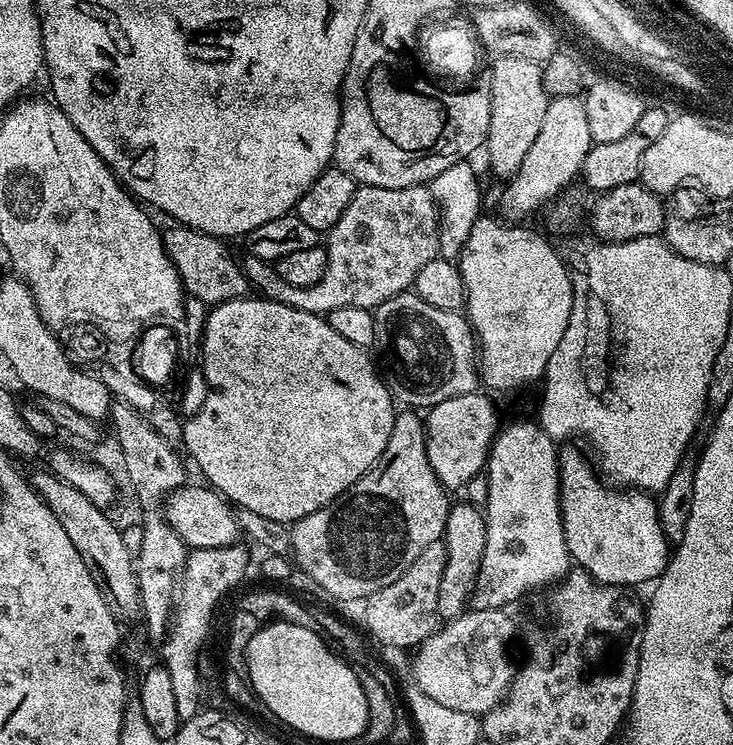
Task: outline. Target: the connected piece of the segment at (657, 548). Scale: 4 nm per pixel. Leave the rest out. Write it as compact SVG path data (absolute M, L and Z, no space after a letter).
M561 447L559 453L560 513L569 557L584 571L589 572L599 584L629 586L628 584L644 584L647 580L659 581L660 575L668 568L670 545L660 525L657 501L653 497L651 500L647 496L649 493L644 490L621 490L619 487L609 486L598 475L593 461L589 457L588 461L576 448Z

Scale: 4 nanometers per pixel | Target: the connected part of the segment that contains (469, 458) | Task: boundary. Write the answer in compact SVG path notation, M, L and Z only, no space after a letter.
M477 390L462 394L458 398L446 398L426 412L426 431L428 434L428 457L434 474L444 484L445 489L463 489L470 478L481 475L488 462L488 449L498 435L502 421L496 417L493 397Z

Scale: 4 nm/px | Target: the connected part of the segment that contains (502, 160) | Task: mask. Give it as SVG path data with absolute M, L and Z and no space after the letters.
M497 56L492 60L490 73L490 130L486 141L488 164L496 176L511 178L522 166L522 158L526 158L526 150L534 138L538 138L538 130L542 126L542 118L546 115L546 106L550 99L544 88L541 65L522 57Z

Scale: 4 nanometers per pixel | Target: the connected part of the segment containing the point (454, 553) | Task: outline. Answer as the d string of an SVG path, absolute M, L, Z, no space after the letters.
M461 502L453 503L449 507L442 537L448 557L442 570L442 586L438 590L436 607L436 615L441 621L447 622L458 618L469 607L489 535L490 529L485 513L477 505Z

